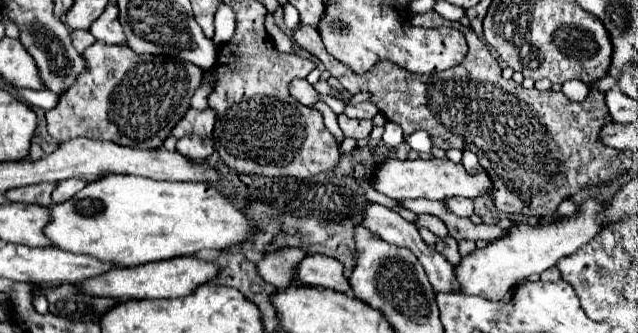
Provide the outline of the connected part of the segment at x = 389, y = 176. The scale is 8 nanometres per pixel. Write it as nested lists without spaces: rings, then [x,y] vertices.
[[[388,159],[376,169],[374,177],[374,187],[376,191],[396,199],[432,199],[432,201],[446,201],[450,197],[468,197],[476,199],[480,195],[490,195],[492,185],[488,173],[478,167],[476,173],[466,173],[462,163],[452,163],[450,159],[416,159],[416,161],[398,161],[398,159]]]

